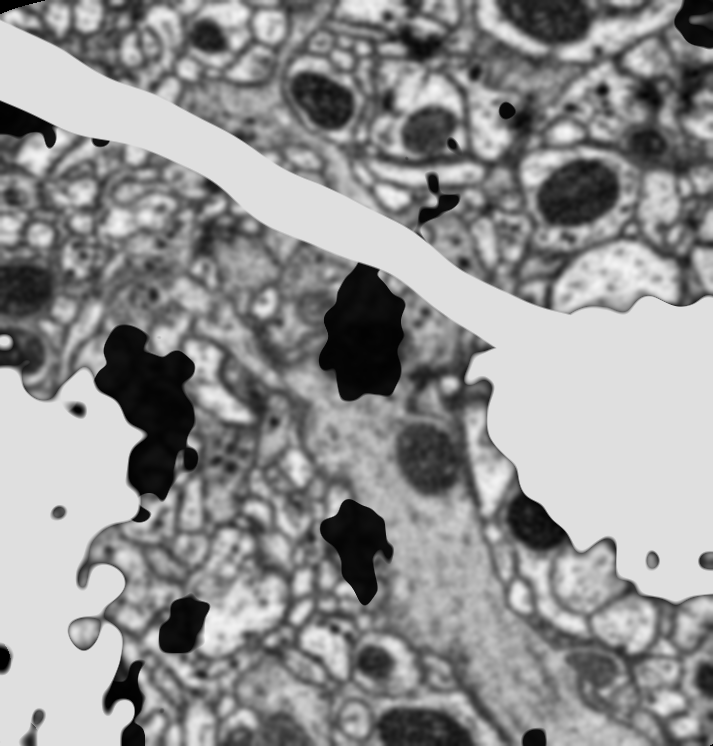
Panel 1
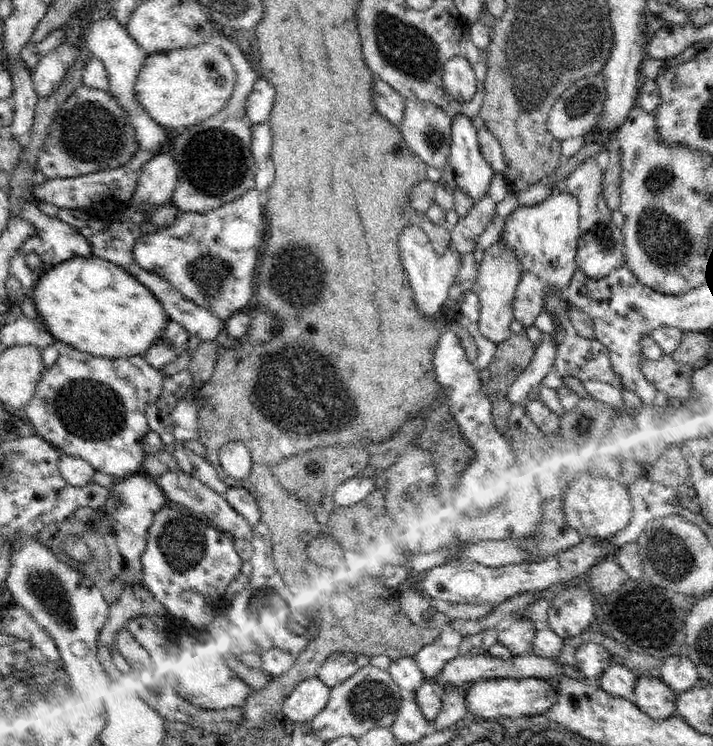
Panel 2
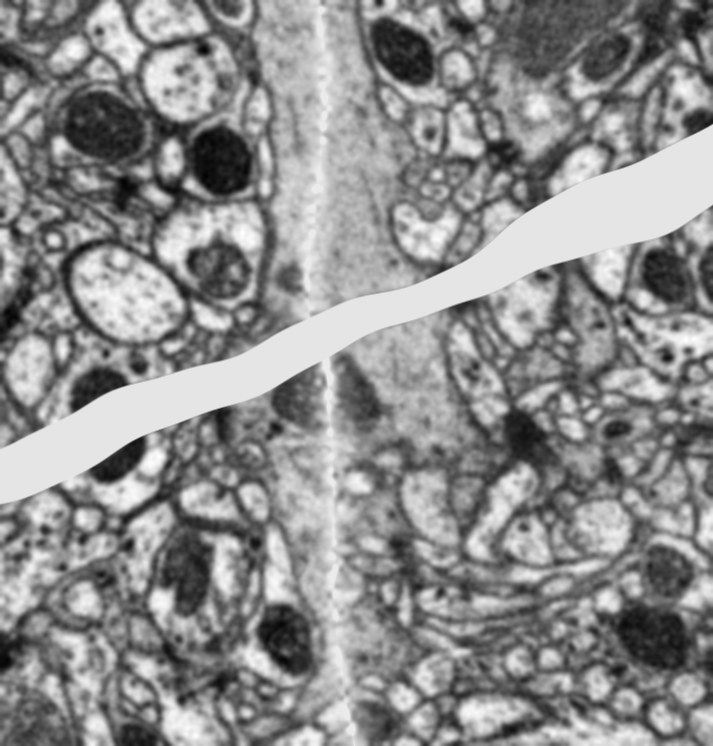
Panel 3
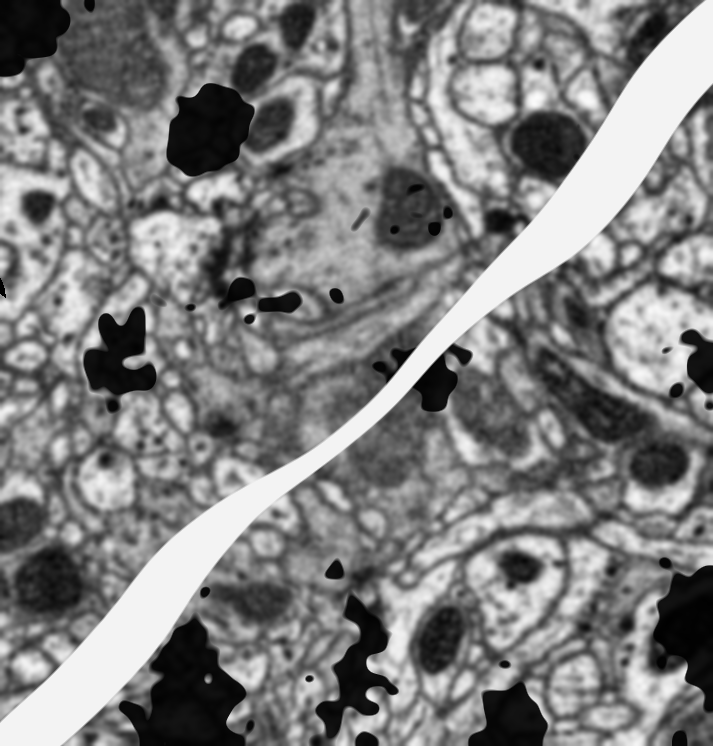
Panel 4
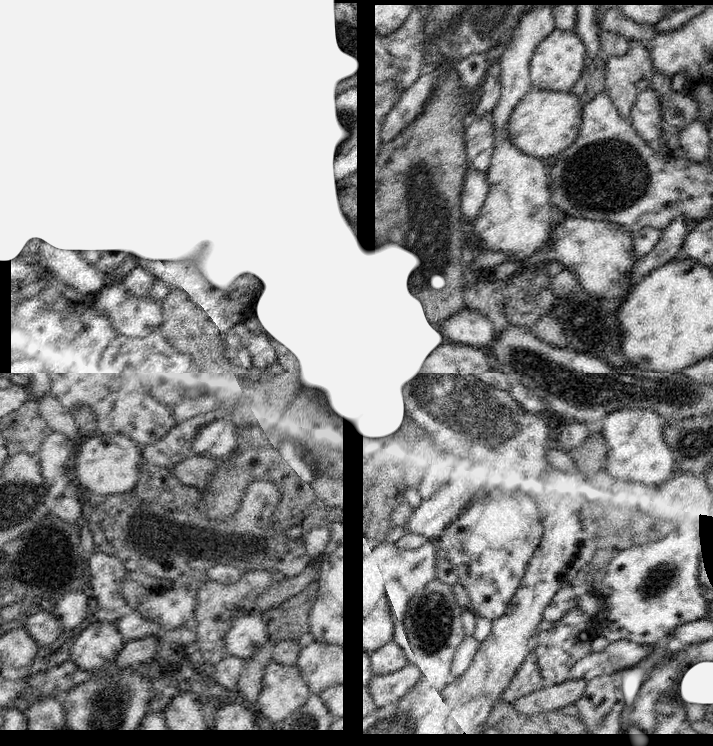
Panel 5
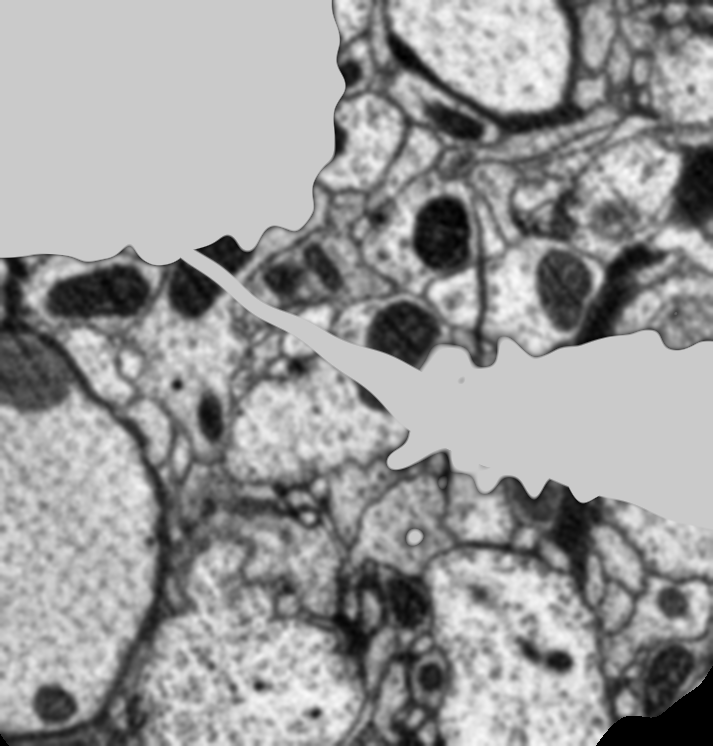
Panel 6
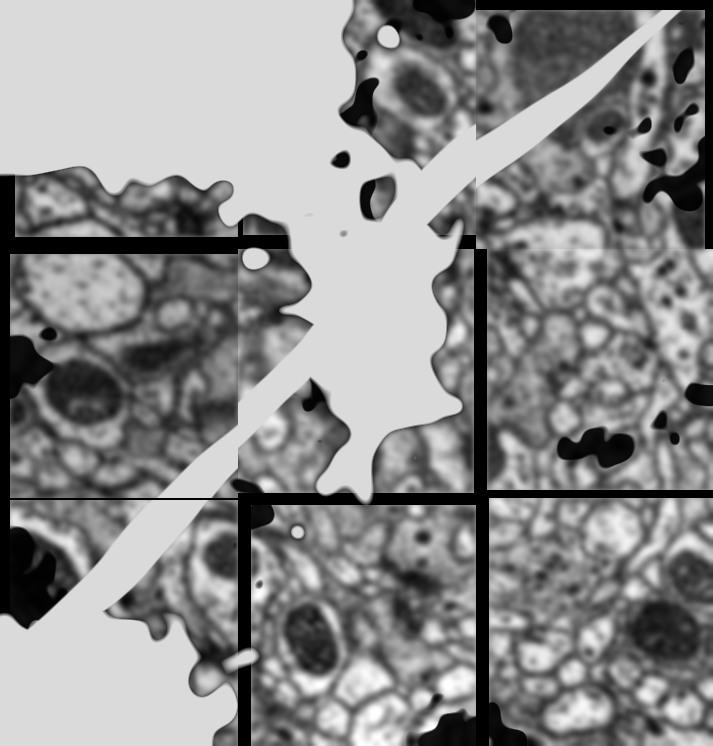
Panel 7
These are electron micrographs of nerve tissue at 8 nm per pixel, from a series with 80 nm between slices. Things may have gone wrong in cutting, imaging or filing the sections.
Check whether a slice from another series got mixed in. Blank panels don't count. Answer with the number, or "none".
6

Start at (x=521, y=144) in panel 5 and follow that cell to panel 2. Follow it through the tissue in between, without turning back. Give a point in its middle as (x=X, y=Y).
(x=185, y=87)

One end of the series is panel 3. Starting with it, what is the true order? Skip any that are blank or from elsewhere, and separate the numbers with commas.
3, 2, 1, 7, 4, 5

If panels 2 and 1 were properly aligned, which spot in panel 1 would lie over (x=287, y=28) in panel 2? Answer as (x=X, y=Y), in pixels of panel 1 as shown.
(x=559, y=686)

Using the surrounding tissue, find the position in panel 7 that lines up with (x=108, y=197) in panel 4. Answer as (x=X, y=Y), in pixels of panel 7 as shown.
(x=614, y=207)

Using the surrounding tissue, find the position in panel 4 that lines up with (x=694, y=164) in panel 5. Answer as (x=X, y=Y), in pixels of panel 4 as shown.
(x=676, y=180)

